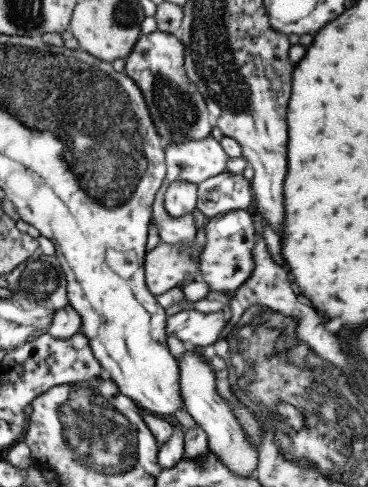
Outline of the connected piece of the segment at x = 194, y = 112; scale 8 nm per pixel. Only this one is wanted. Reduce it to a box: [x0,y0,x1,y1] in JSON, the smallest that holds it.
[122,31,211,145]

